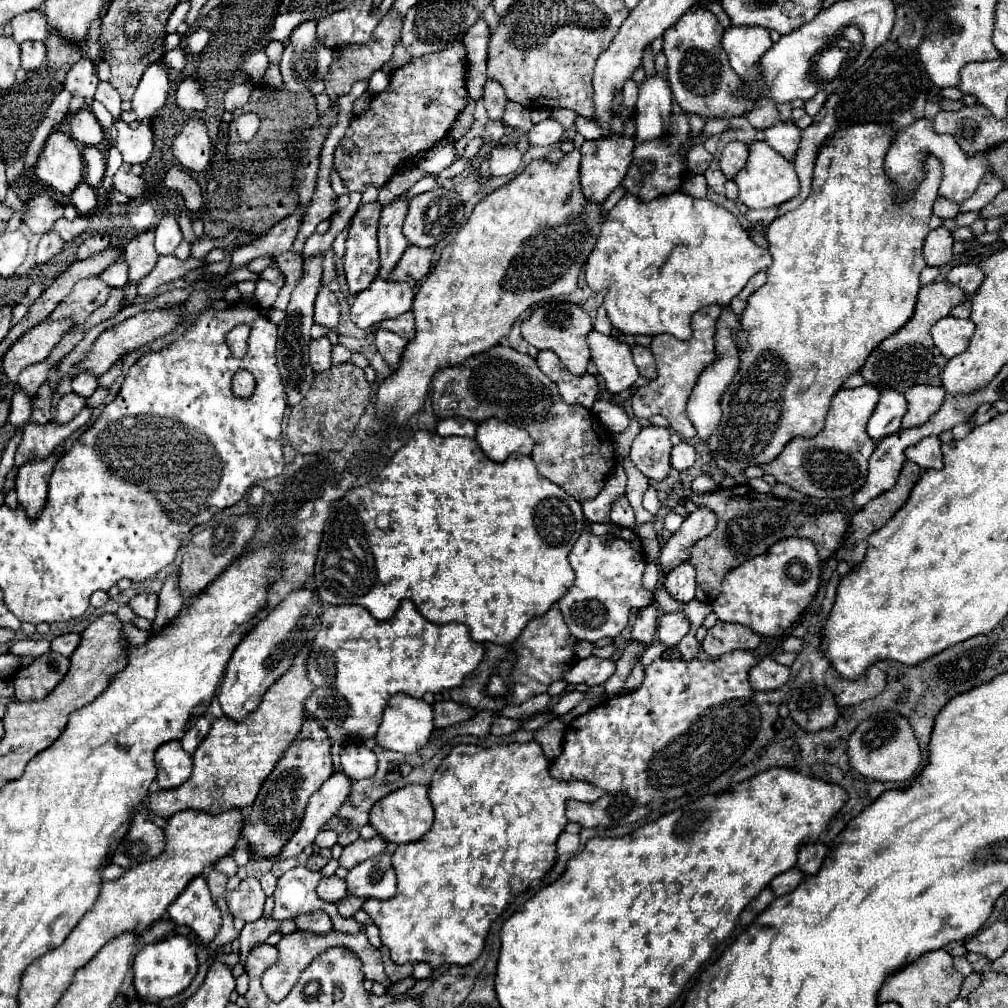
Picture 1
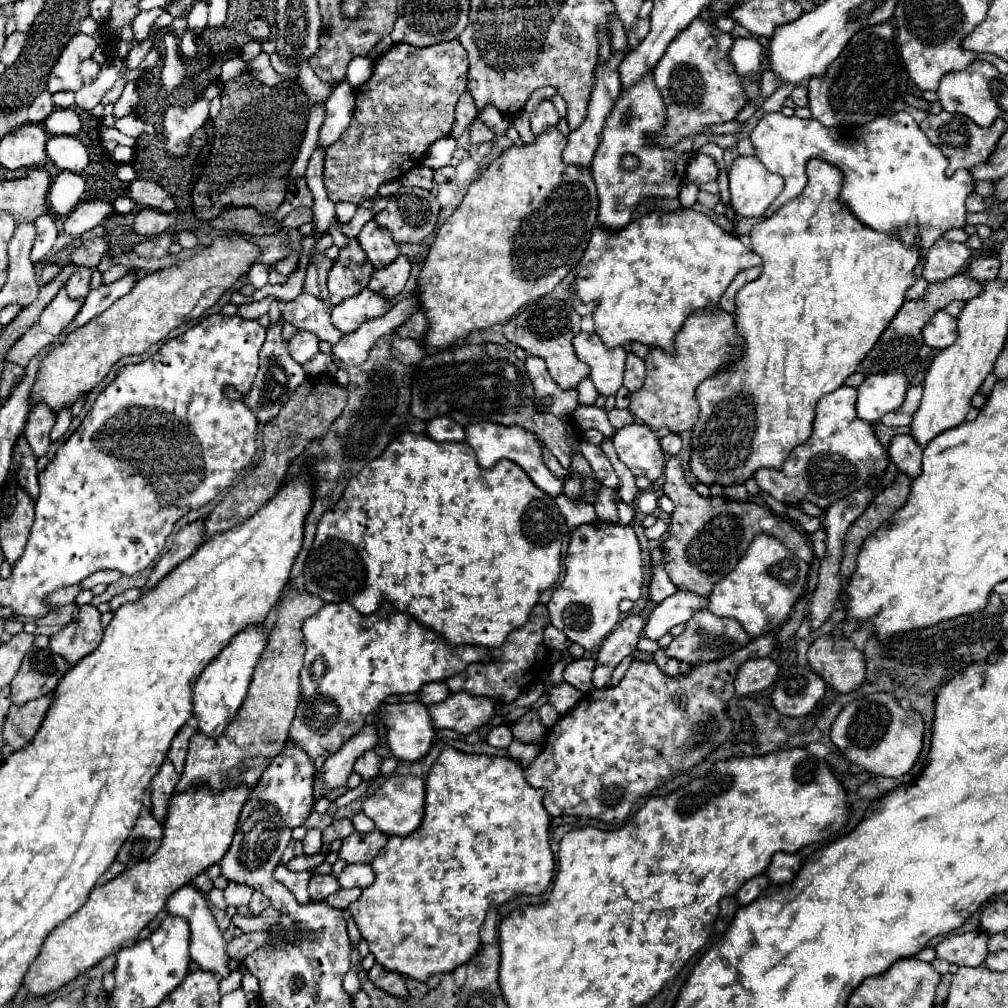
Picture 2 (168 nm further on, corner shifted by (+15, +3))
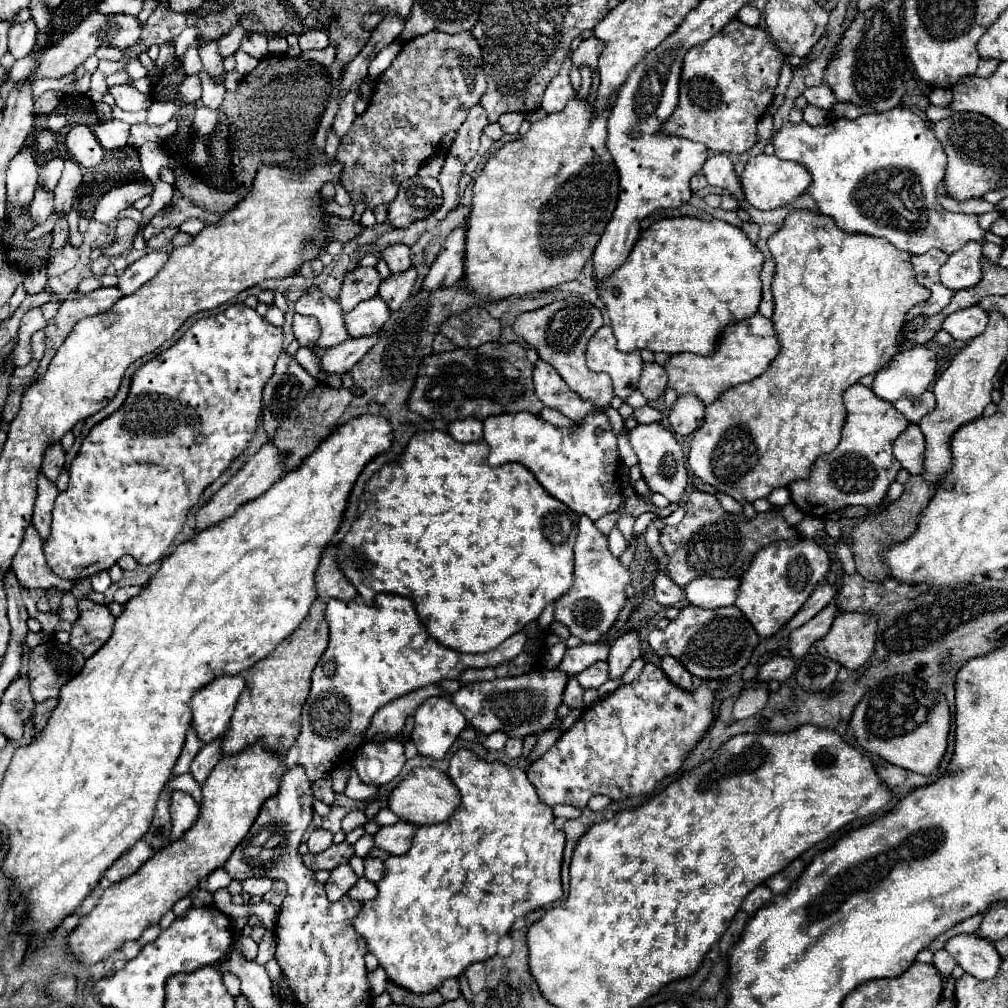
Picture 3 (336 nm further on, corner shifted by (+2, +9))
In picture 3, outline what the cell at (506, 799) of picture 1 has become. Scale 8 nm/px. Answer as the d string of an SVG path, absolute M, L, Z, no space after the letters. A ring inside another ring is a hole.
M458 749L454 753L452 761L450 761L448 777L452 779L452 783L460 791L460 805L454 809L454 813L446 821L436 823L436 825L418 827L408 853L390 855L384 861L384 877L376 883L378 897L372 899L372 901L364 901L362 911L354 917L354 929L366 939L366 945L368 945L370 953L386 969L388 979L394 981L396 985L400 983L402 987L410 989L412 993L434 991L434 989L438 989L438 985L442 981L458 977L468 965L472 965L476 961L490 959L492 955L496 955L496 947L498 947L500 937L504 937L510 931L516 917L522 917L522 915L526 915L526 913L530 913L530 911L534 911L534 909L538 909L542 905L548 905L552 901L558 901L562 897L560 865L562 865L562 851L564 851L564 841L566 839L564 839L564 833L554 827L554 811L552 811L552 807L544 805L538 799L538 793L536 793L534 785L526 777L526 771L522 771L520 767L508 767L502 761L486 761L486 759L478 757L470 749Z

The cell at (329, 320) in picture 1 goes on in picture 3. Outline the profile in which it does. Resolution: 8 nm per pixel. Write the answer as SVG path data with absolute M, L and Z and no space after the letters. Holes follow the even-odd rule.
M314 289L308 291L306 295L302 295L296 301L296 313L300 315L312 315L320 321L322 325L322 335L318 339L318 345L328 349L334 347L342 341L348 339L348 331L344 325L344 311L340 307L340 303L332 297L328 297L326 293Z

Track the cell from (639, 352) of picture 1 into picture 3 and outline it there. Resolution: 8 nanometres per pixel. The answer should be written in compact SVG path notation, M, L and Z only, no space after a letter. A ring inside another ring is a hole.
M644 363L642 367L642 375L640 375L640 383L638 389L646 399L656 399L664 393L666 387L666 371L662 365L658 363Z

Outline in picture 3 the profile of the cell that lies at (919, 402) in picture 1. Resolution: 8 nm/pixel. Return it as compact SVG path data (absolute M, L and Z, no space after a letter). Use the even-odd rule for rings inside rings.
M924 391L918 397L904 397L902 401L894 403L894 407L910 421L910 423L918 423L924 415L928 415L934 407L936 407L936 399L932 391Z

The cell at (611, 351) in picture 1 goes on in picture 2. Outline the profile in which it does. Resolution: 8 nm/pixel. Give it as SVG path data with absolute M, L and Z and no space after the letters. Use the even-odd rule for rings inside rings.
M581 331L573 339L575 355L591 367L591 381L603 397L615 395L623 385L623 369L627 351L623 347L607 349L595 333Z

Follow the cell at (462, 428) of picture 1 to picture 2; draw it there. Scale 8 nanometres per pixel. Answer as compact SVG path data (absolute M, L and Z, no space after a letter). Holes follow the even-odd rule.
M437 417L427 423L427 435L433 441L465 441L465 429L449 417Z

